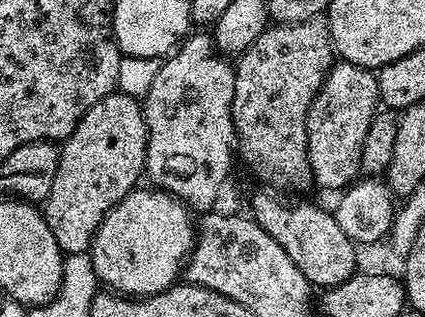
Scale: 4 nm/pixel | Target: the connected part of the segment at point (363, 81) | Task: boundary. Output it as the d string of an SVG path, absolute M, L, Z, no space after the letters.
M346 62L332 63L325 82L320 86L319 93L313 98L307 111L307 161L311 167L312 181L316 185L343 190L360 175L361 150L365 146L365 134L369 134L369 122L373 122L380 104L379 78L372 69Z

